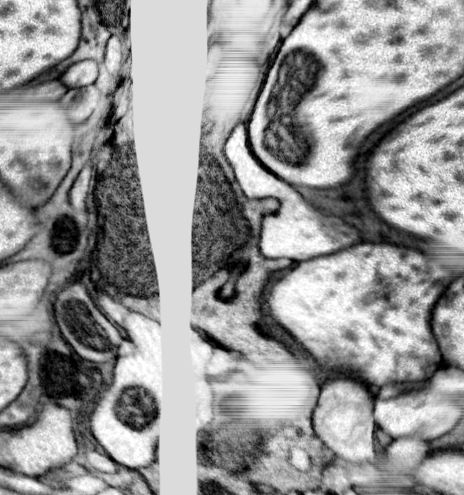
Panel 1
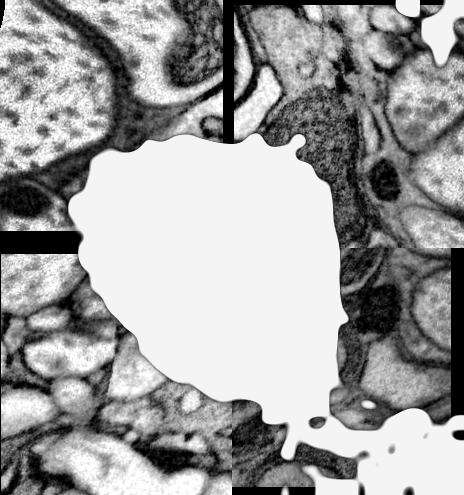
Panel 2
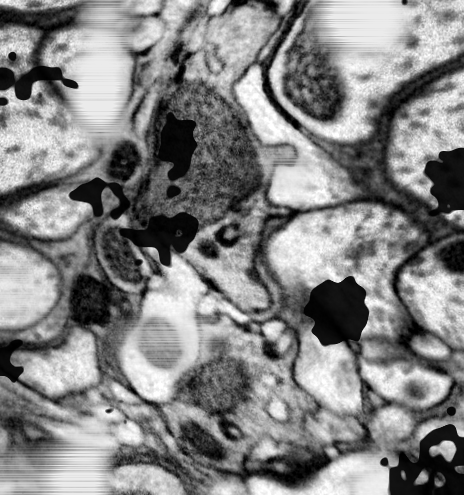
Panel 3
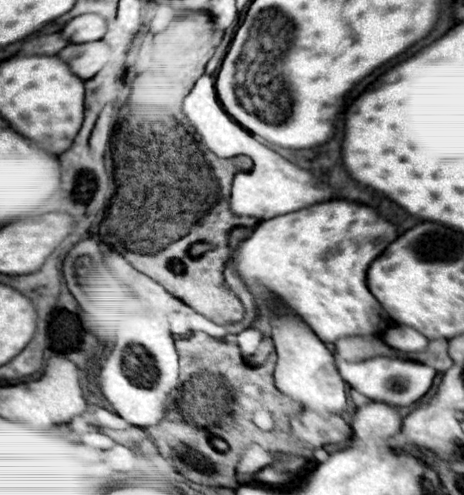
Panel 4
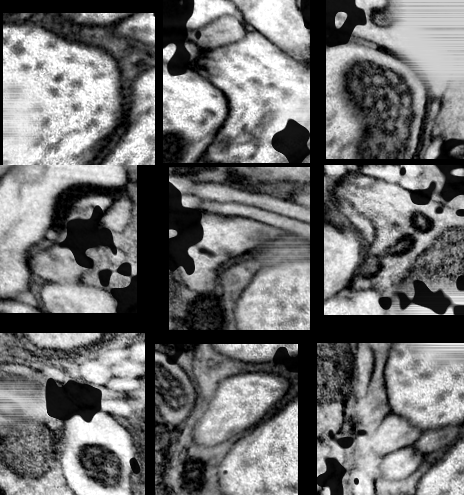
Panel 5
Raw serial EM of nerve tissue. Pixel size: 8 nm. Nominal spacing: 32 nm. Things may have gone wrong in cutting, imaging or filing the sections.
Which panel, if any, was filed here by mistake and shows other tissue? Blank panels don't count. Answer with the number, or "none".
none

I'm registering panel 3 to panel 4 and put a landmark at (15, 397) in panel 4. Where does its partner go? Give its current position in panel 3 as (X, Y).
(34, 361)

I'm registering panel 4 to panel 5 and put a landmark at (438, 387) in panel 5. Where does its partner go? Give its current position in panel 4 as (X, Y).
(33, 94)

